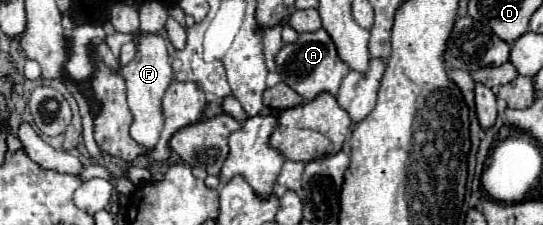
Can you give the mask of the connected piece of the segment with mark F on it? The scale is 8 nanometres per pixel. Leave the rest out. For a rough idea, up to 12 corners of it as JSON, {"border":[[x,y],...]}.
{"border":[[144,33],[120,67],[130,137],[154,149],[172,81],[166,41]]}

